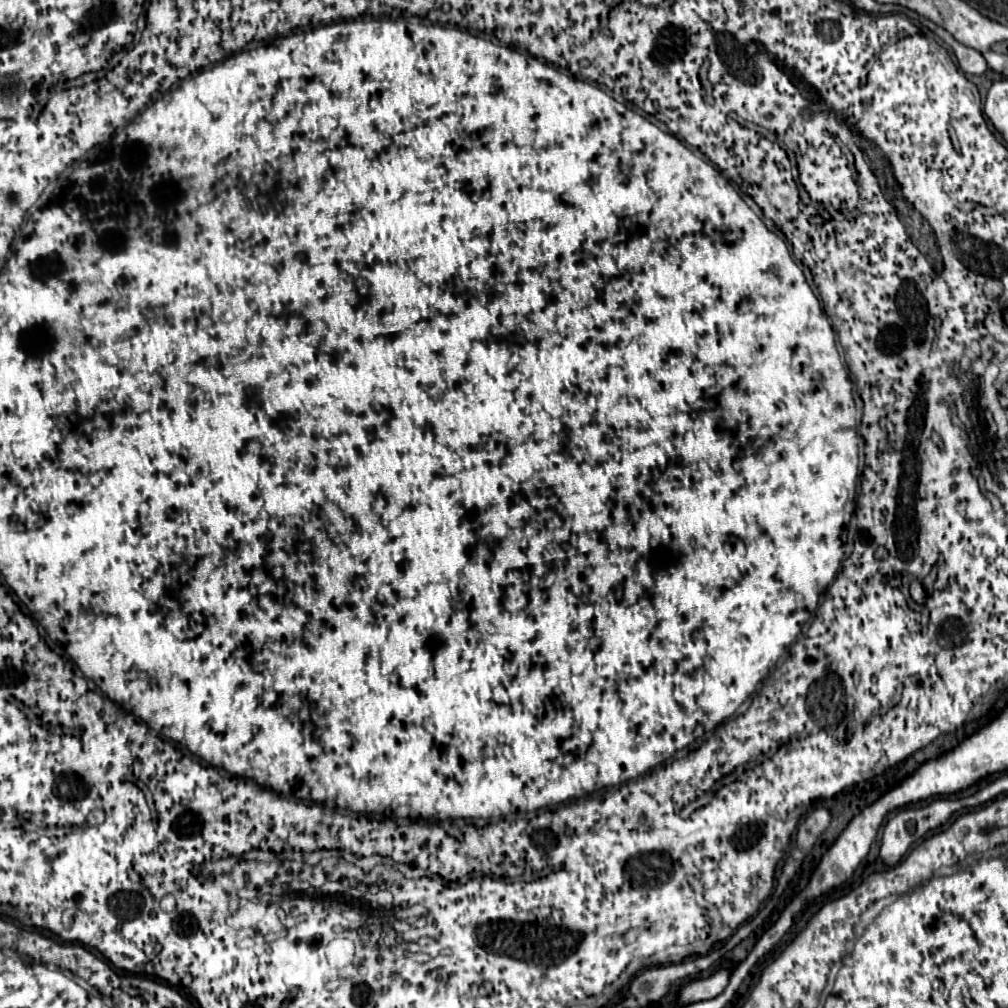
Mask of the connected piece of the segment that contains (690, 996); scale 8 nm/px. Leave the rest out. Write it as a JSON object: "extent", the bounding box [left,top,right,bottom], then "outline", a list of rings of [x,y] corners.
{"extent":[679,969,729,1003],"outline":[[[719,969],[707,979],[691,981],[689,985],[685,985],[679,993],[679,1001],[681,1003],[695,1003],[695,1001],[703,1001],[703,999],[713,999],[725,989],[727,983],[729,983],[729,971]]]}

